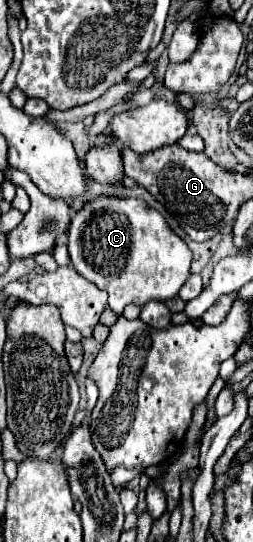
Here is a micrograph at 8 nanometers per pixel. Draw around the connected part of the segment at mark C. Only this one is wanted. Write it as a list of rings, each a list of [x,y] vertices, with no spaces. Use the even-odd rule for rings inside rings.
[[[95,198],[73,216],[67,238],[69,238],[69,256],[75,270],[109,294],[107,306],[117,316],[121,316],[127,304],[145,306],[151,300],[165,302],[169,298],[175,298],[191,274],[189,268],[193,262],[193,254],[187,248],[187,244],[167,226],[165,218],[157,210],[149,208],[143,200],[137,198],[125,198],[125,200]]]

